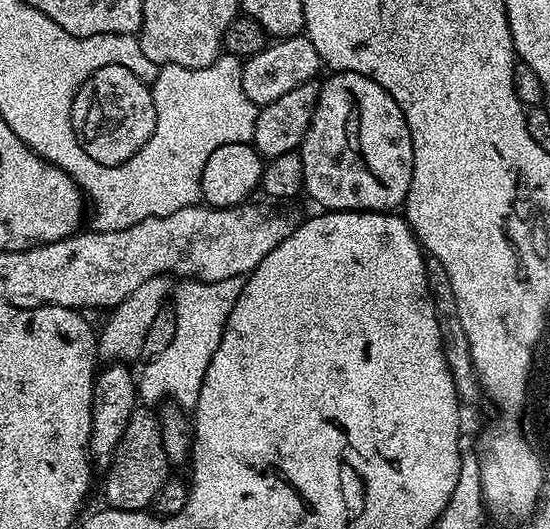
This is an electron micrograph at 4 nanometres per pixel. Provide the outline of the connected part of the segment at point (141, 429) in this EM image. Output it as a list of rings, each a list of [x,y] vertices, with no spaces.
[[[137,408],[129,416],[129,424],[125,424],[125,432],[121,432],[121,440],[117,440],[117,448],[105,466],[107,479],[103,482],[103,498],[113,510],[146,511],[167,478],[169,463],[159,432],[159,418],[143,409],[147,408]]]

